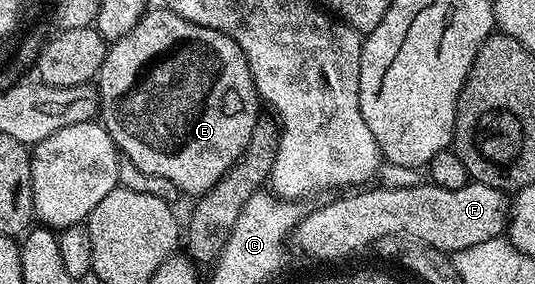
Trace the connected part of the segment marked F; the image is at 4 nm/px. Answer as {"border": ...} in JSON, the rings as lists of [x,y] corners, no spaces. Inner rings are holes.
{"border":[[[471,180],[462,188],[453,190],[431,184],[368,189],[372,188],[333,197],[336,198],[333,202],[301,217],[296,223],[300,229],[296,237],[300,246],[308,250],[305,259],[310,260],[313,254],[324,257],[345,254],[353,247],[363,246],[369,239],[384,236],[414,238],[426,246],[433,246],[435,250],[465,250],[474,248],[474,244],[486,244],[486,240],[501,237],[510,214],[510,198],[505,191]]]}

